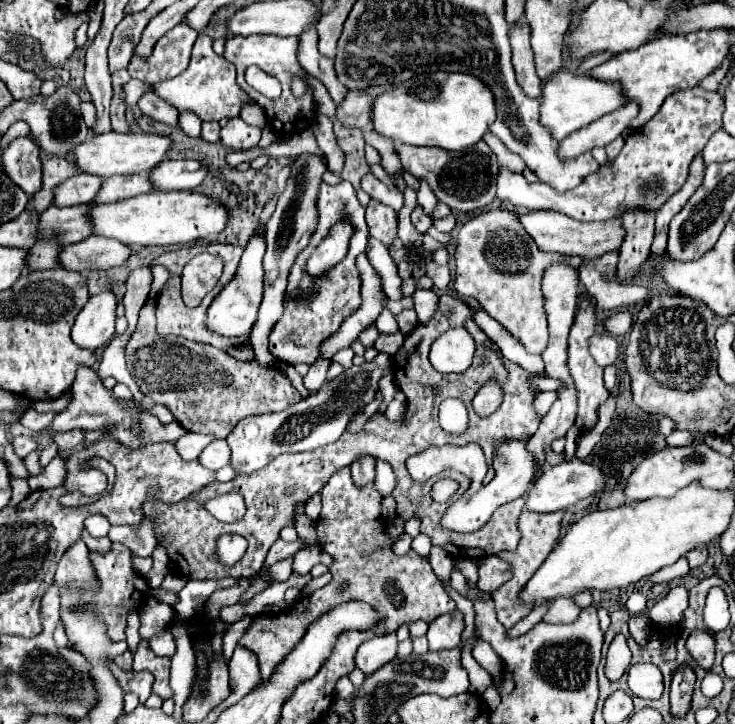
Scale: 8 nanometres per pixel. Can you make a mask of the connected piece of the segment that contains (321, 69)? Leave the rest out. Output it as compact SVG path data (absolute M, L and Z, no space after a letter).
M310 24L302 34L300 34L300 48L298 48L298 60L300 66L316 76L318 80L324 82L324 86L328 88L332 100L336 104L340 104L344 100L346 88L338 82L336 72L334 72L334 60L320 56L318 52L318 34L316 34L316 26Z

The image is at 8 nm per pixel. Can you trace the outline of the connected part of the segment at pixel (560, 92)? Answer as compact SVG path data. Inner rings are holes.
M556 72L552 78L548 78L542 84L542 96L540 96L540 124L552 132L552 138L562 142L572 132L584 128L586 124L592 124L600 116L614 112L616 108L624 106L624 96L620 92L618 82L600 82L592 80L588 76L578 76L572 72Z

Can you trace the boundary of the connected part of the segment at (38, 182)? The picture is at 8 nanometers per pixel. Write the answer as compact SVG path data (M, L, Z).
M20 136L10 142L2 154L6 174L26 192L34 194L42 186L42 164L38 158L38 146L28 138Z

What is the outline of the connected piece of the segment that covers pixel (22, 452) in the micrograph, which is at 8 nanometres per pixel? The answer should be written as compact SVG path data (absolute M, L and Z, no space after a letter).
M18 436L12 440L12 446L14 446L14 452L18 454L18 458L26 458L32 450L38 448L38 444L34 444L32 438L24 438L24 436Z

